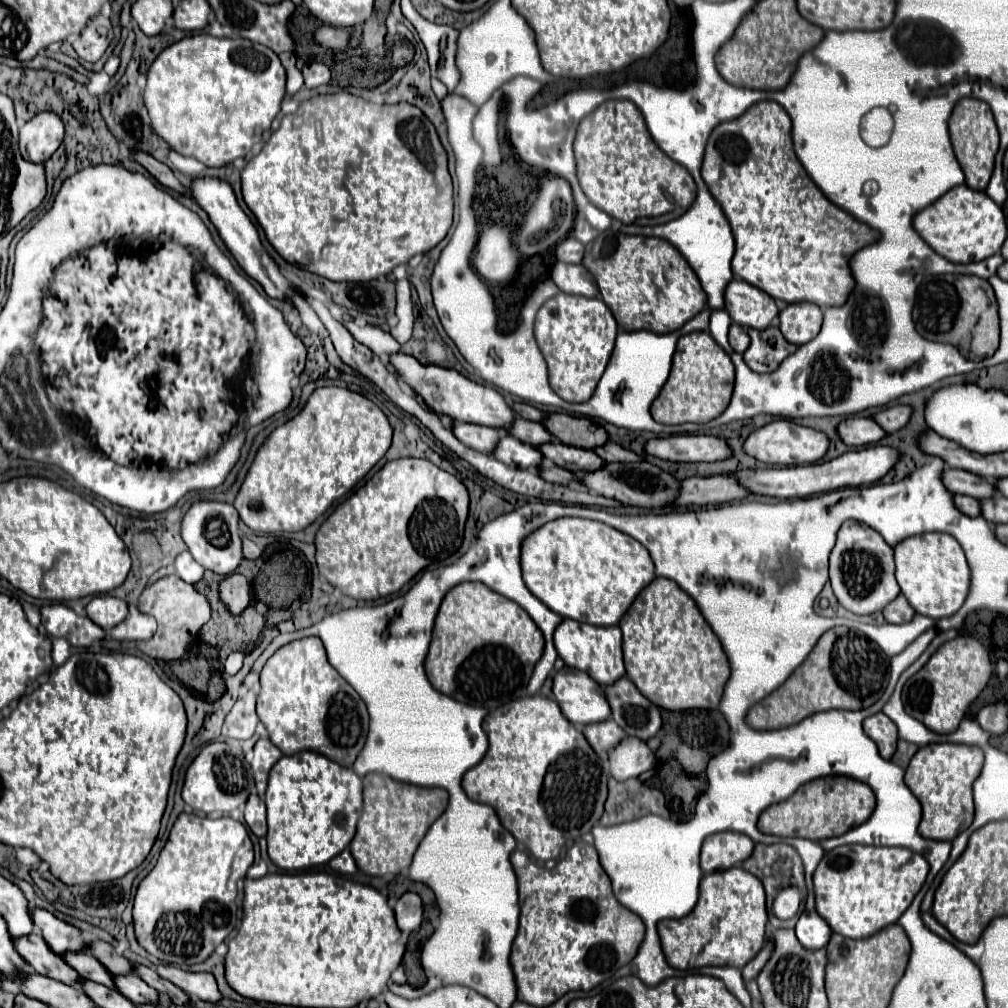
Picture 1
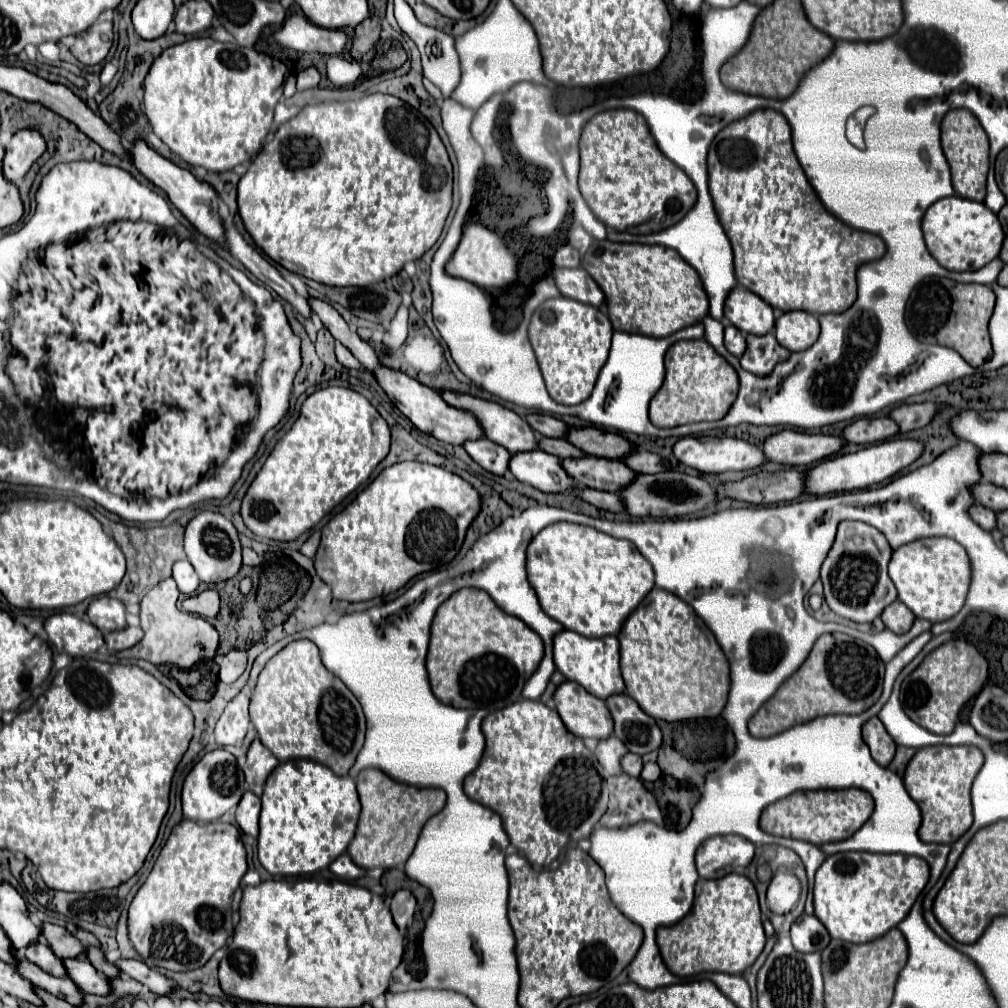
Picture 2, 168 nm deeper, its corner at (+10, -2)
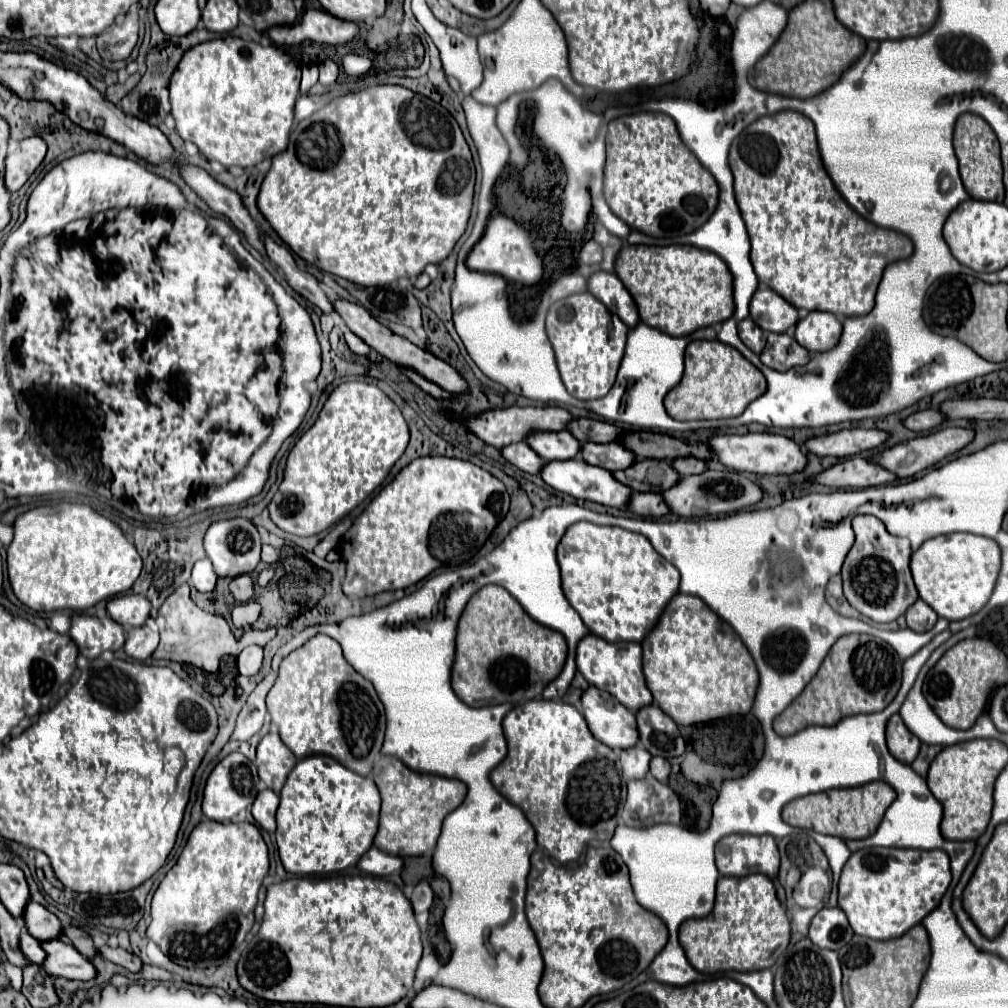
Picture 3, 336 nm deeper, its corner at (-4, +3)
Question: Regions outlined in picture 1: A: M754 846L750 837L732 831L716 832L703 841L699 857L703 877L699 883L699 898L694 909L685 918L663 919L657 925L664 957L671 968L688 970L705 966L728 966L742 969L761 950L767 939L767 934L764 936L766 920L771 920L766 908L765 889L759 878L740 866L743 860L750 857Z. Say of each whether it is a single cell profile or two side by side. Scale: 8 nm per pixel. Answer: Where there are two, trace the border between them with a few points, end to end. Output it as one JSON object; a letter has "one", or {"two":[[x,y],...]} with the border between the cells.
{"A":{"two":[[739,866],[735,864],[723,870],[711,871],[703,875]]}}

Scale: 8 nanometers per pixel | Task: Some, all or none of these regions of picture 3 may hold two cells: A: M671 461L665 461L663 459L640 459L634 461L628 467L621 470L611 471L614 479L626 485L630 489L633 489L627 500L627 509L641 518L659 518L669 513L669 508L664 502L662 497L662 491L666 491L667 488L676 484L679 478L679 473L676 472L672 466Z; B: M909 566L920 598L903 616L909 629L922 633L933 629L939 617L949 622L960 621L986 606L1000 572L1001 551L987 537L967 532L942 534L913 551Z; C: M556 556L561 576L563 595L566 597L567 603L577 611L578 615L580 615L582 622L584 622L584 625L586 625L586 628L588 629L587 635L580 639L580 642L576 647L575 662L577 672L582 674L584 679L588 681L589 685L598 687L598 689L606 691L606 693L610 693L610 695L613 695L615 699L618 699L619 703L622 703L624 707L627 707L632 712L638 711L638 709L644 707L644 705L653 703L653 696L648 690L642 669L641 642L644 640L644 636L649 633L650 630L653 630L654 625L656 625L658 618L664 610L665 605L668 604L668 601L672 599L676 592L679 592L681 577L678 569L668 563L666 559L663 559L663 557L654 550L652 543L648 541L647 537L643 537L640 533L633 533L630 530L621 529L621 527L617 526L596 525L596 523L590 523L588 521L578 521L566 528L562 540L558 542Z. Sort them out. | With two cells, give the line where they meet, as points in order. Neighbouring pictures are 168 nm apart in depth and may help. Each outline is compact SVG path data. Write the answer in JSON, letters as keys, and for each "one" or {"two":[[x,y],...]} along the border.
{"A":{"two":[[633,491],[655,491],[661,493]]},"B":{"two":[[919,599],[921,598],[938,618]]},"C":{"two":[[588,632],[593,632],[610,642],[632,640],[640,643]]}}

